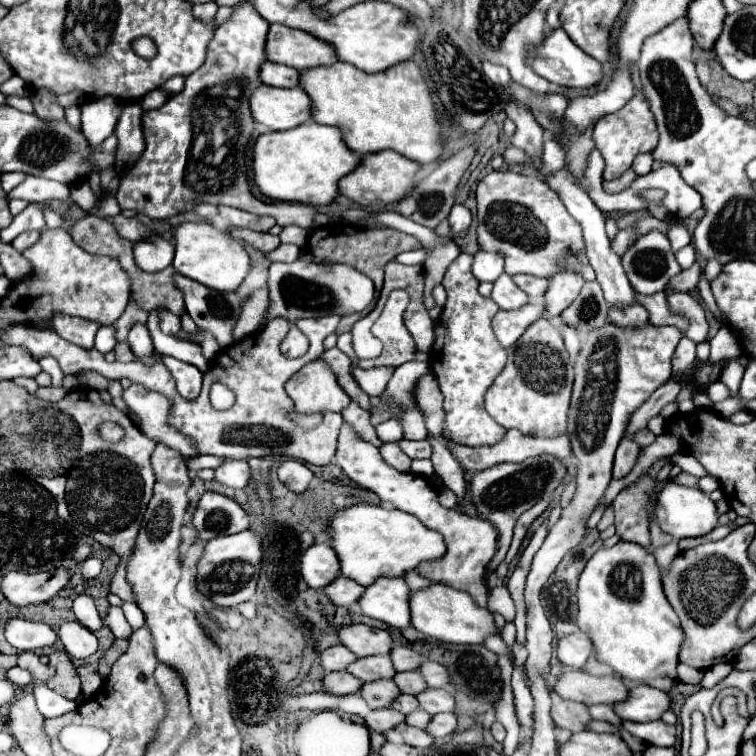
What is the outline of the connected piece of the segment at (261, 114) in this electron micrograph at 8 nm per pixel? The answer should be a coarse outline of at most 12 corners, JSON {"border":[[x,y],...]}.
{"border":[[260,85],[250,95],[256,123],[272,131],[310,121],[300,87]]}

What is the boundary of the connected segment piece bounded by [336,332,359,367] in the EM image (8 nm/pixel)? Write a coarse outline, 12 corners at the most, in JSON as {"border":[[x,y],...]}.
{"border":[[350,332],[338,336],[337,345],[356,367],[359,359],[352,347]]}

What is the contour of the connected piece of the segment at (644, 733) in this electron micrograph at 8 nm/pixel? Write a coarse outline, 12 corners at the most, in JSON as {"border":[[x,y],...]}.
{"border":[[662,719],[622,723],[644,743],[674,747],[676,729]]}

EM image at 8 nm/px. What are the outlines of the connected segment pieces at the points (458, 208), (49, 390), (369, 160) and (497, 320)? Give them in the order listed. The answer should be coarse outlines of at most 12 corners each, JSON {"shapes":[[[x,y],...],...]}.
{"shapes":[[[454,205],[448,221],[454,233],[466,231],[472,213],[466,205]],[[40,387],[34,395],[44,401],[66,397],[64,387]],[[396,151],[360,157],[342,197],[380,209],[412,191],[418,163]],[[534,303],[512,313],[498,311],[492,319],[502,347],[518,341],[524,329],[542,315]]]}

